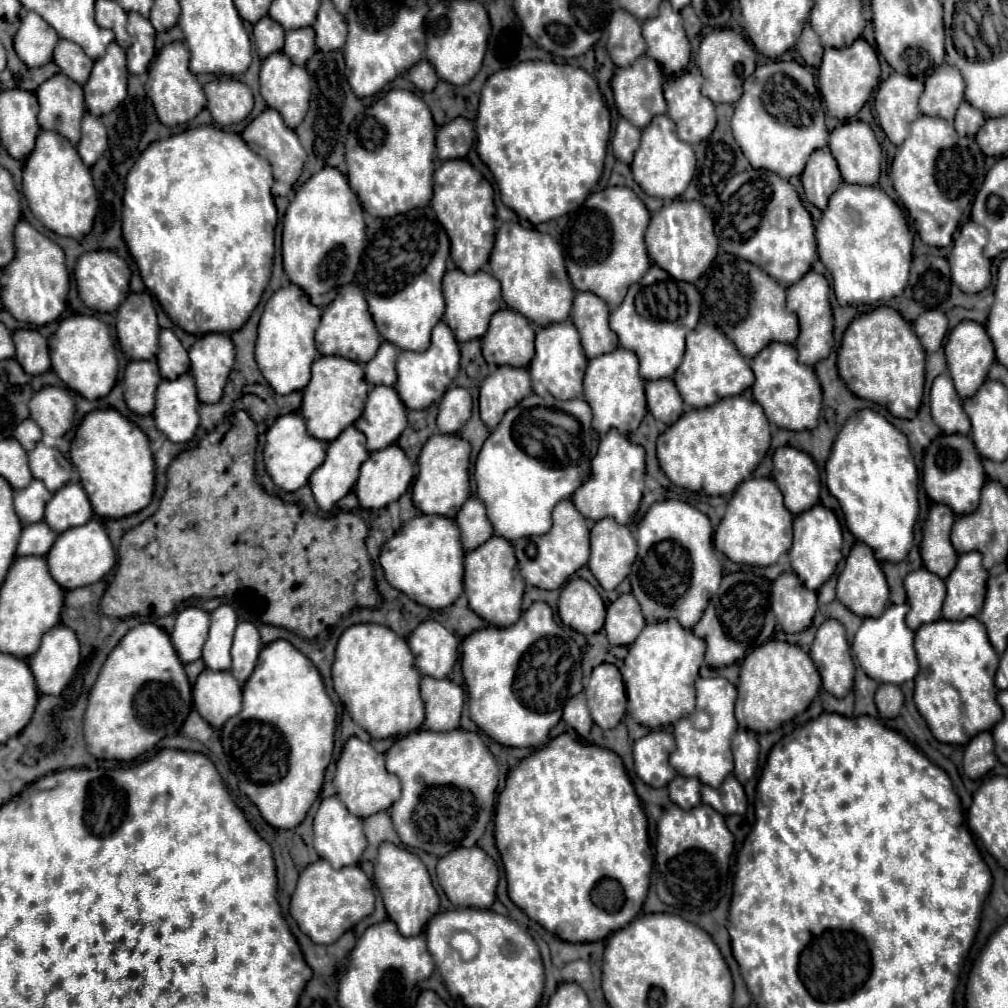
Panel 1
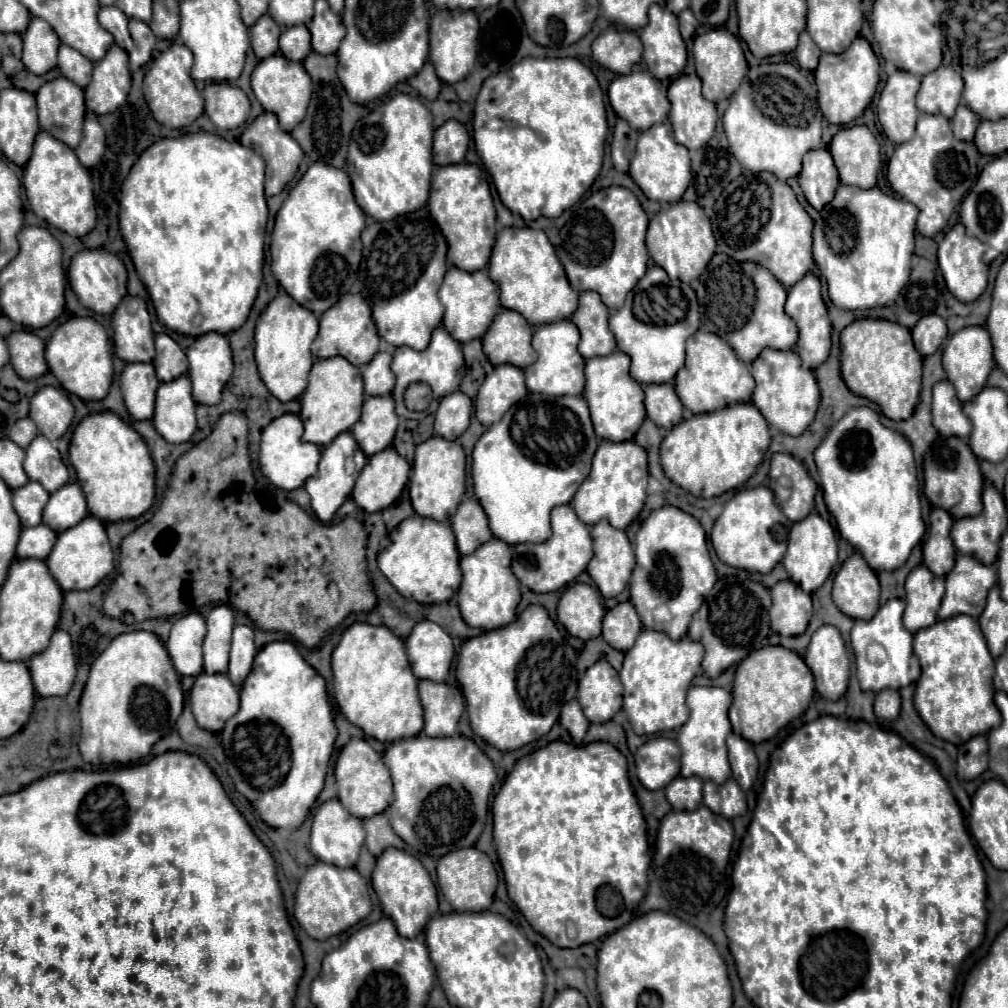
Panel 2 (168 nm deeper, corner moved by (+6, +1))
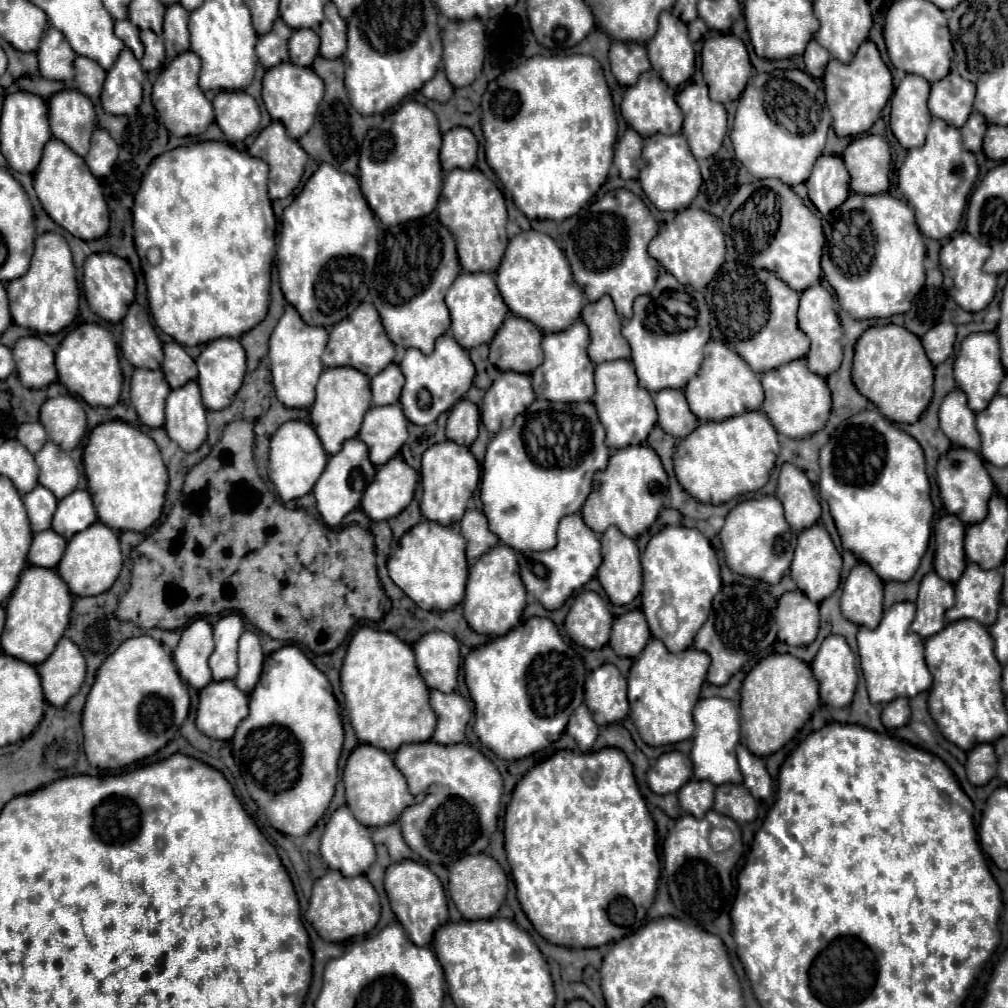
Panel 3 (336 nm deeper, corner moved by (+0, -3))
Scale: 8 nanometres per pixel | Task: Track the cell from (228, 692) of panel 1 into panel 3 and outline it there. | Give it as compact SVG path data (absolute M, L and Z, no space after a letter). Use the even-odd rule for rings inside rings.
M233 680L211 682L199 694L197 728L213 740L231 740L247 714L249 696Z

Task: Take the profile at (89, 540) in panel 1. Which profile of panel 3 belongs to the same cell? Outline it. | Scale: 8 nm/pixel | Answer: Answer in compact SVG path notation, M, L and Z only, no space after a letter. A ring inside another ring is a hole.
M95 522L85 532L77 532L77 536L69 540L65 556L57 566L57 572L65 580L73 596L97 596L113 586L113 582L121 572L121 566L123 566L123 556L117 534L109 526Z

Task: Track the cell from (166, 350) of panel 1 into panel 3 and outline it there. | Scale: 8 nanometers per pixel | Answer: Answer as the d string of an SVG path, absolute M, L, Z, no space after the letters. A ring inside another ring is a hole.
M169 342L163 346L165 350L165 360L161 364L161 370L169 382L169 386L181 388L183 384L187 384L189 380L197 378L197 364L193 362L193 358L183 350L181 344L177 342Z

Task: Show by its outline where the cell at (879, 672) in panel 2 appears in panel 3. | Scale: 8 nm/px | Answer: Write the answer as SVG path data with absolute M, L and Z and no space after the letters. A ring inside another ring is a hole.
M899 602L899 604L893 604L883 614L883 620L875 630L859 628L859 634L857 634L859 662L867 682L869 698L873 704L887 704L889 700L895 700L899 696L913 698L919 692L929 690L933 684L931 672L927 670L925 658L923 658L925 640L915 632L911 632L913 616L915 616L915 604Z

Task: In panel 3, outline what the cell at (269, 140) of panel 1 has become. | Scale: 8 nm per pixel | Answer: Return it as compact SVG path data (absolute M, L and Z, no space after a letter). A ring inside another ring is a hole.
M273 120L265 130L261 130L255 142L249 146L249 154L269 164L269 198L271 200L287 198L299 186L303 170L305 170L305 162L307 162L307 152L299 146L297 140L287 136L285 126L281 122Z

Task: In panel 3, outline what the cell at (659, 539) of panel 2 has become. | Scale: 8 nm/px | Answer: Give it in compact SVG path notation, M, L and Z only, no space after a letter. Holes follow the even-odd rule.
M665 526L655 534L641 555L643 614L653 638L659 638L671 652L693 646L697 630L705 624L711 602L721 590L717 556L709 540L695 528Z

